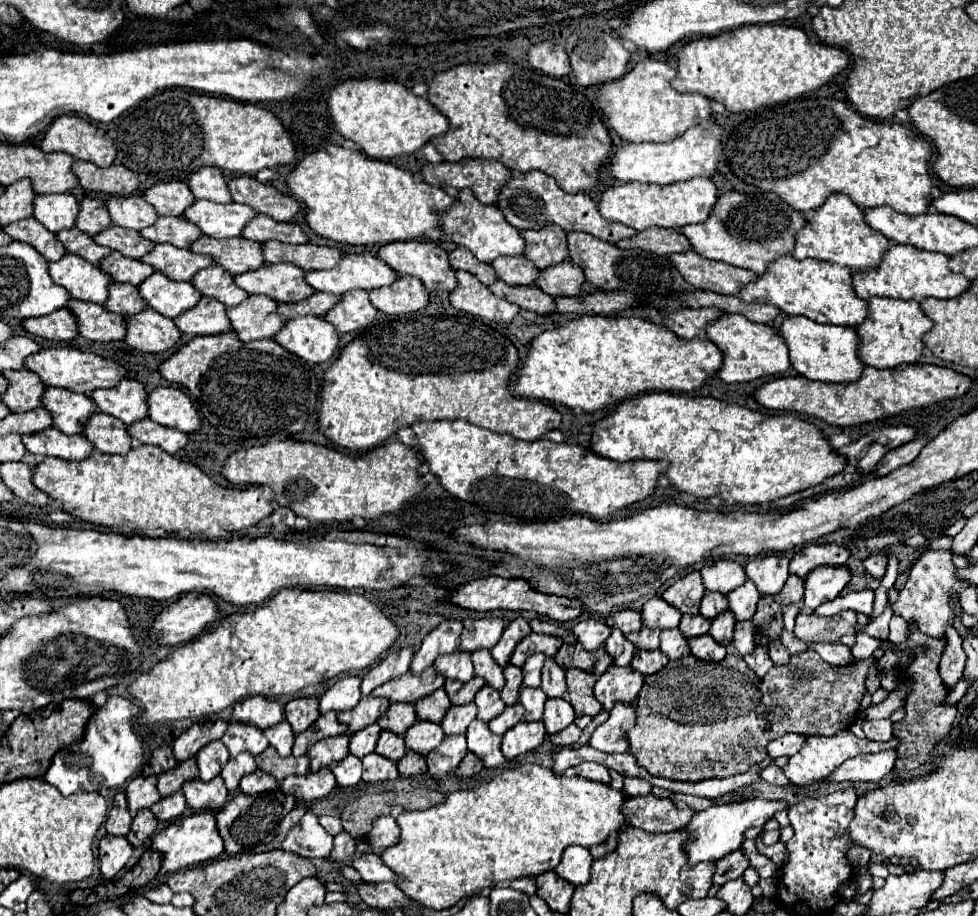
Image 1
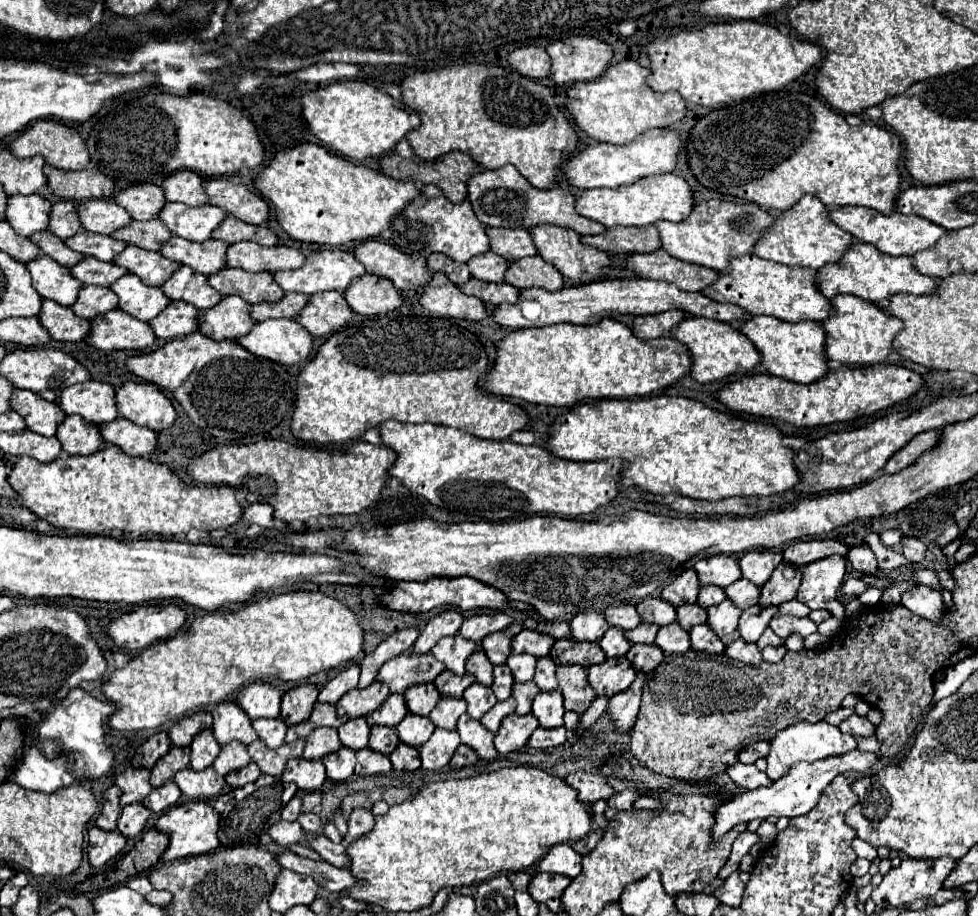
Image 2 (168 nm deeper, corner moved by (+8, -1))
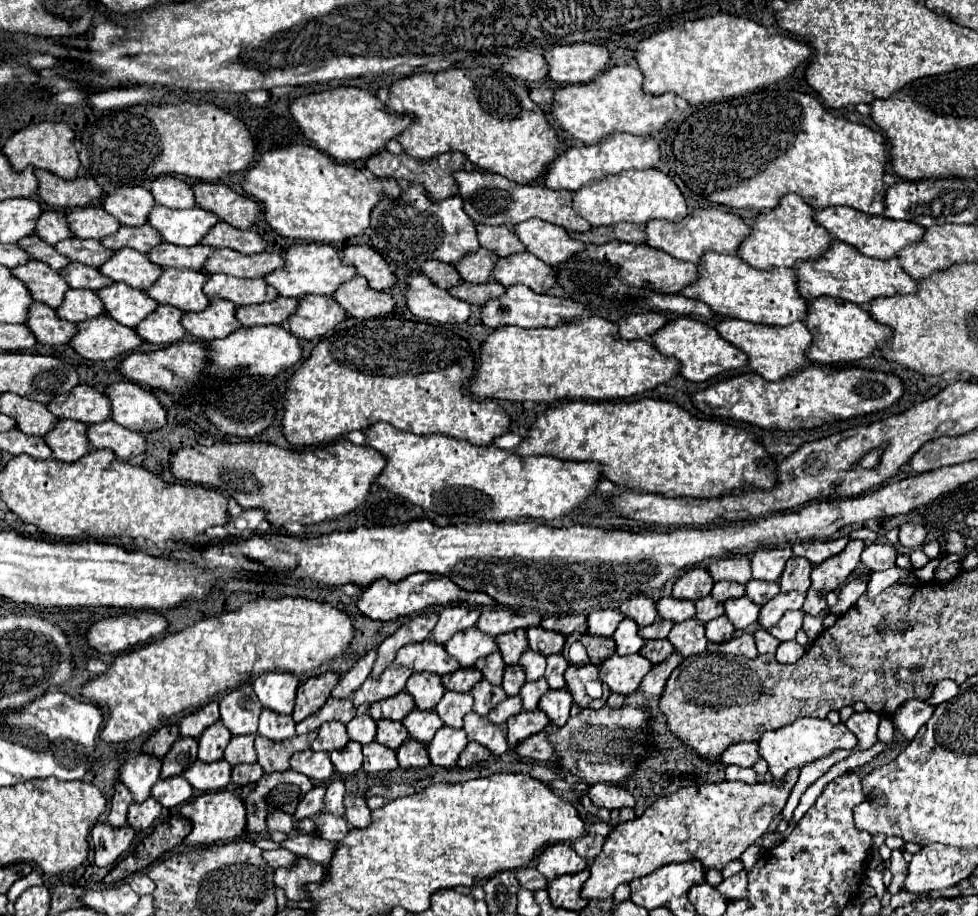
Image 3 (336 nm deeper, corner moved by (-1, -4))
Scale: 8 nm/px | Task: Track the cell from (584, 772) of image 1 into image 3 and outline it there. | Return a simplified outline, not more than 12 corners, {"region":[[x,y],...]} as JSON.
{"region":[[594,784],[588,790],[592,804],[614,810],[634,806],[624,788]]}

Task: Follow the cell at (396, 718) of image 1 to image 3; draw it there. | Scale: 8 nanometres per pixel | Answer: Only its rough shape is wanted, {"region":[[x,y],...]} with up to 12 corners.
{"region":[[400,692],[382,700],[382,718],[400,722],[414,710],[414,698]]}

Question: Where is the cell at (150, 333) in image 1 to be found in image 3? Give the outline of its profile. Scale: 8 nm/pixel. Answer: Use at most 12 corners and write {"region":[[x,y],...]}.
{"region":[[106,314],[80,322],[70,346],[112,360],[144,340]]}

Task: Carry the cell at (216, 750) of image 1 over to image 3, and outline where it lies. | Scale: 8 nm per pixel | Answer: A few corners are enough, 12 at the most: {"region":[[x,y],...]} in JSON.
{"region":[[218,722],[202,732],[198,760],[224,756],[232,734]]}

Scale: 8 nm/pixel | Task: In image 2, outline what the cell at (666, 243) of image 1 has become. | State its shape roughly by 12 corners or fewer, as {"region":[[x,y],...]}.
{"region":[[655,225],[609,227],[581,237],[607,253],[659,249]]}

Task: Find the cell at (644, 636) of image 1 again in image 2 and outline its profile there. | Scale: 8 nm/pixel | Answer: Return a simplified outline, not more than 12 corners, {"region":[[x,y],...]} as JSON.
{"region":[[655,623],[637,625],[625,631],[631,643],[653,643],[659,627]]}

